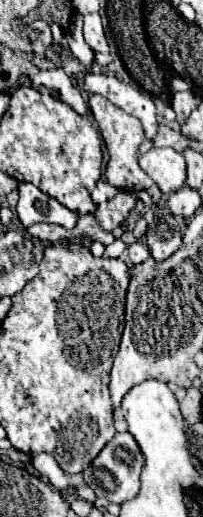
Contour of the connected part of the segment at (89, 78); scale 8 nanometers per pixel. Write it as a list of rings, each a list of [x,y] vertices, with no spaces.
[[[92,71],[84,73],[82,89],[86,93],[104,95],[106,99],[110,99],[114,105],[118,105],[126,113],[138,117],[144,125],[146,139],[152,141],[156,137],[156,127],[158,127],[156,107],[154,107],[152,99],[146,93],[136,91],[134,87],[130,87],[130,85],[122,83],[120,79],[116,79],[114,75],[96,75]]]

